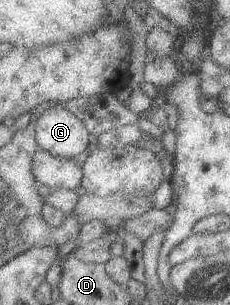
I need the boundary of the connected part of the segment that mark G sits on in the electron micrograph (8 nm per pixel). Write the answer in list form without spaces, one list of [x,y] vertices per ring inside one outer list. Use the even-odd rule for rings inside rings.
[[[63,102],[47,107],[37,123],[37,131],[43,150],[67,159],[76,159],[94,142],[85,121],[69,111]]]

